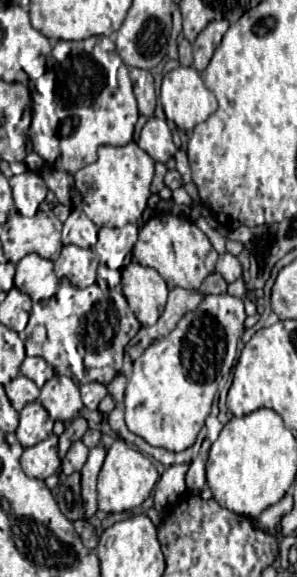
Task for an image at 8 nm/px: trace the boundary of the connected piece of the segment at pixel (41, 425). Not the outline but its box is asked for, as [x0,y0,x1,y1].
[16,401,54,447]

